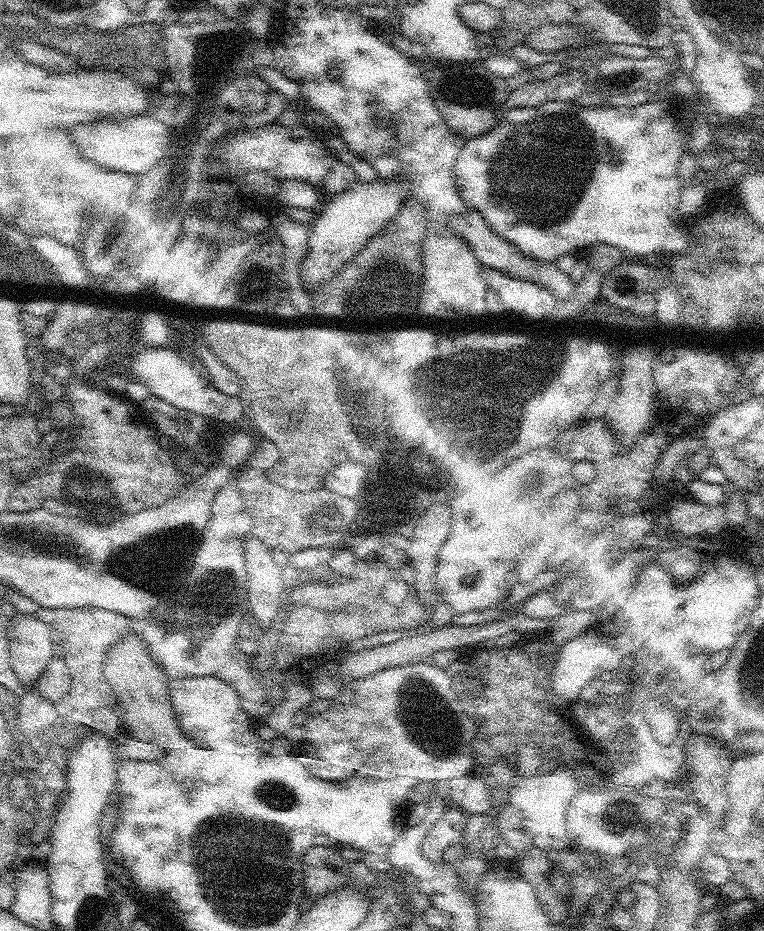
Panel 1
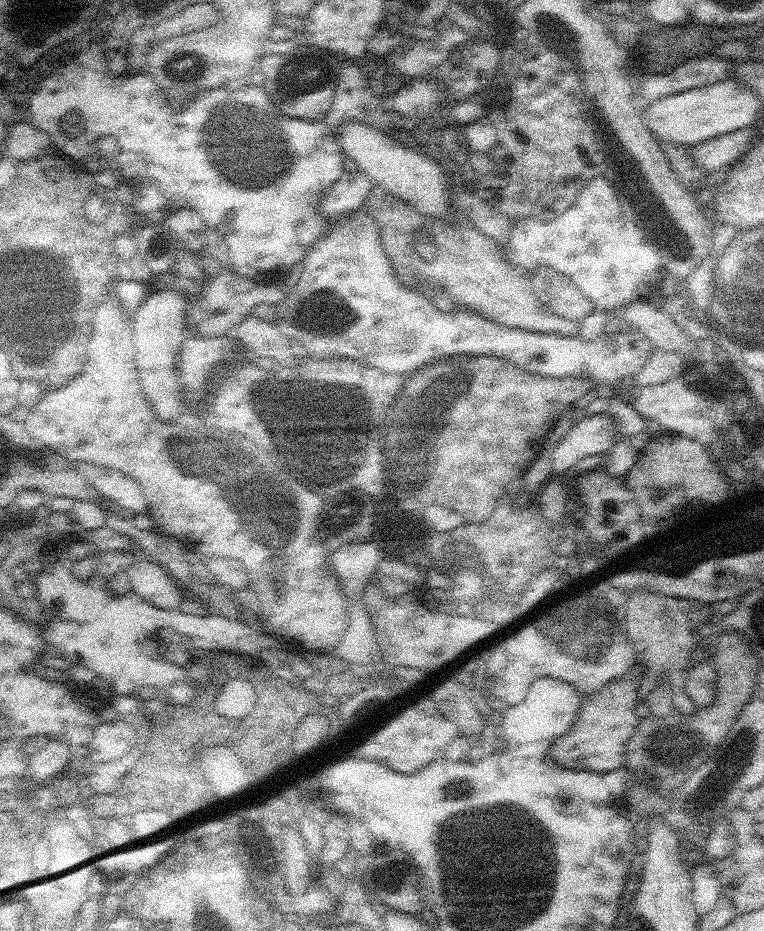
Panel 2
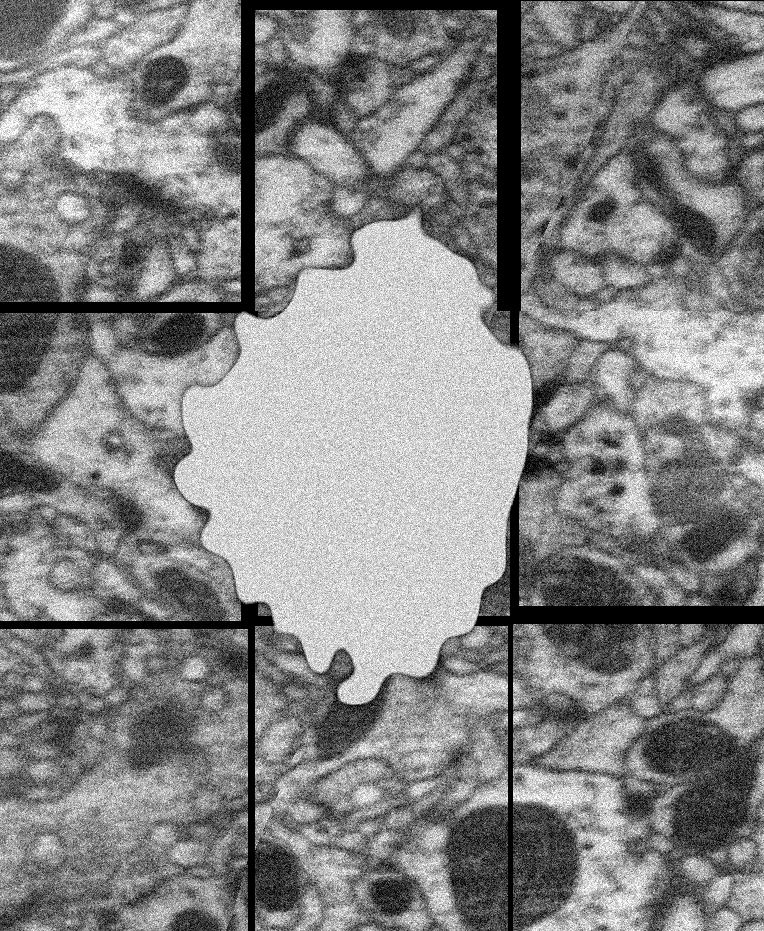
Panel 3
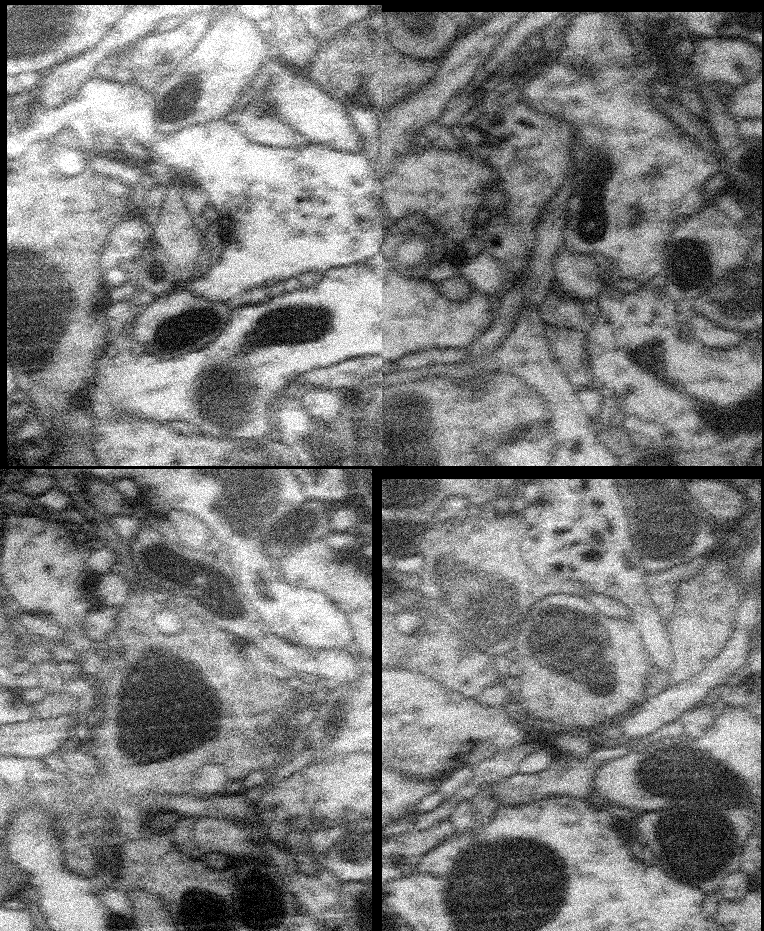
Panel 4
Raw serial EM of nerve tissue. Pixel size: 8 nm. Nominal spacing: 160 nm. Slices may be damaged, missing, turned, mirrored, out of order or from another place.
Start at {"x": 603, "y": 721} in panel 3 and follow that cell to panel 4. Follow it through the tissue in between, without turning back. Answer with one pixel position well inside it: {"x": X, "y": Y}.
{"x": 576, "y": 780}

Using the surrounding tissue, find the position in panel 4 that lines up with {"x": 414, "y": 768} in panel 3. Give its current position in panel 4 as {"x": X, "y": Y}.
{"x": 407, "y": 789}

